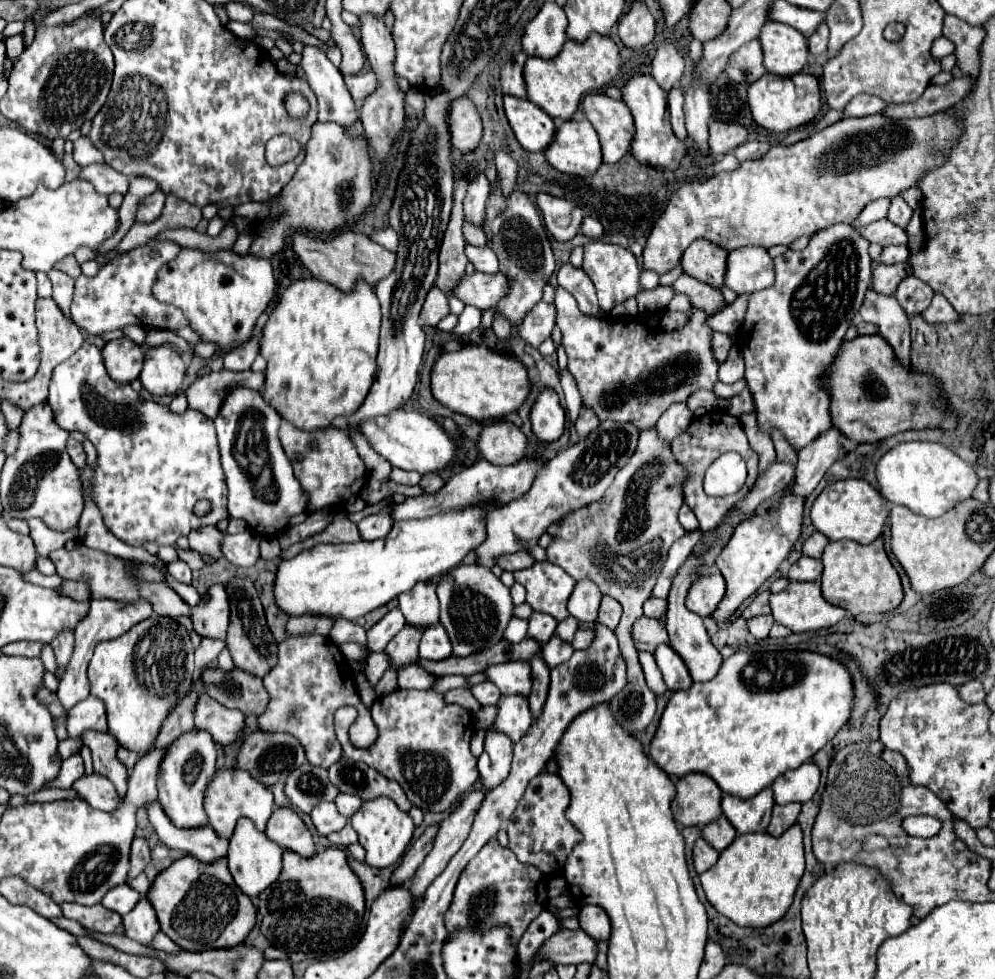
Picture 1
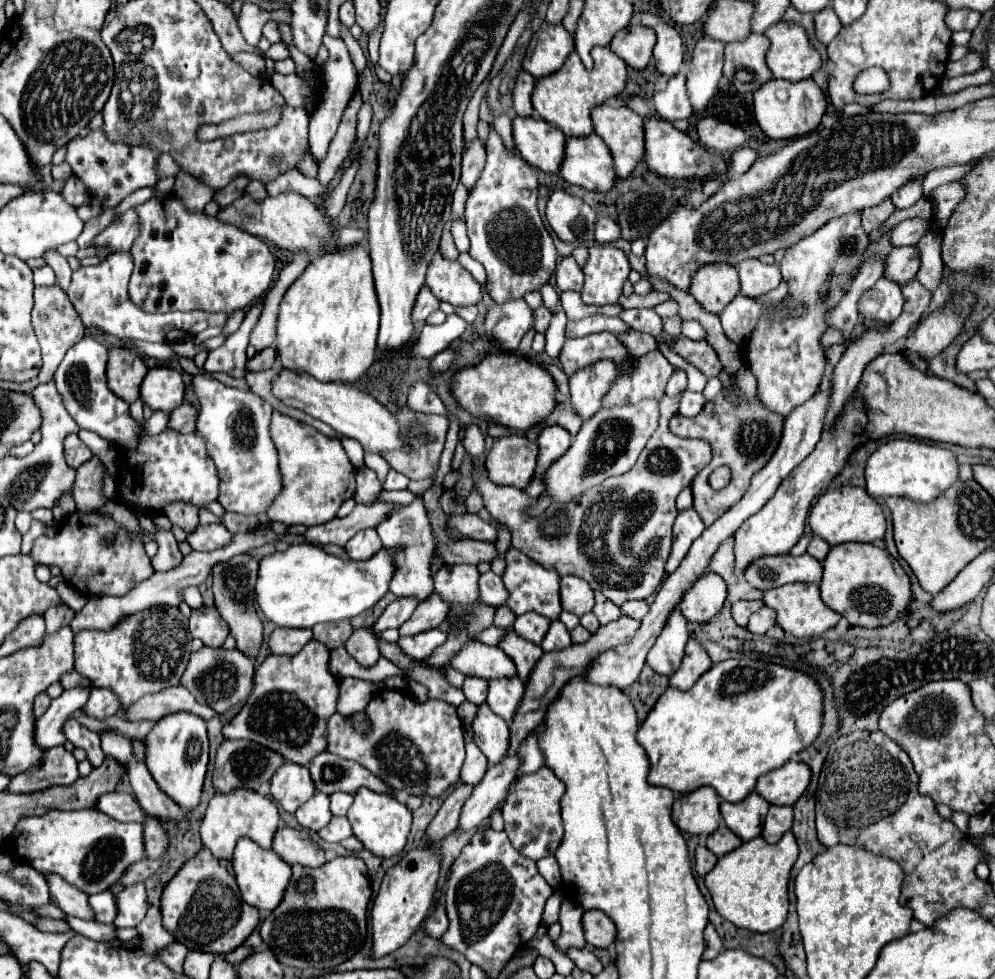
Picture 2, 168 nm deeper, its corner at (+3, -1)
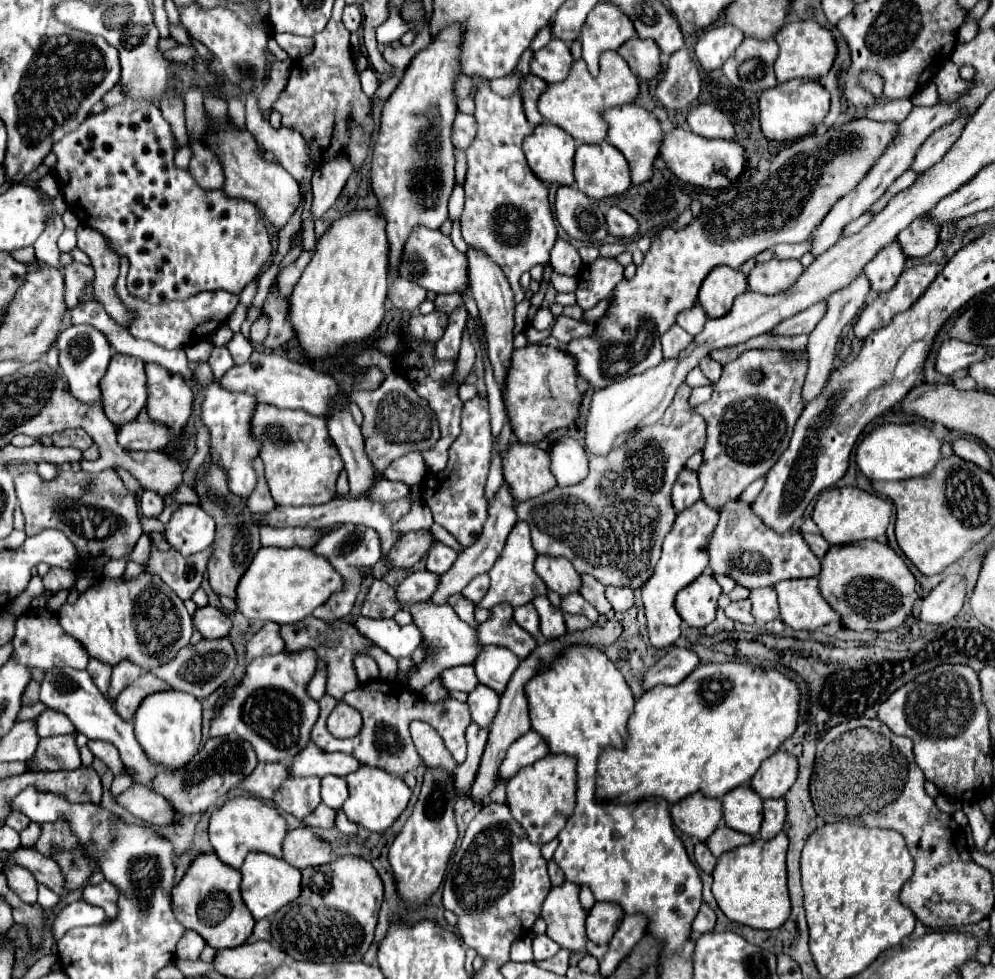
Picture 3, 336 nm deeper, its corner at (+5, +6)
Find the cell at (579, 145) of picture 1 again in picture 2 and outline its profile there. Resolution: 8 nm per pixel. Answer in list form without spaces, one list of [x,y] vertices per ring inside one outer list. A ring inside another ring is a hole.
[[[596,134],[568,138],[560,176],[568,184],[608,192],[616,180],[608,146]]]

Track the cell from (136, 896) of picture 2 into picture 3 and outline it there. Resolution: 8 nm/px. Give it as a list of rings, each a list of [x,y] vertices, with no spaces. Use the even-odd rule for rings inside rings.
[[[102,881],[100,885],[86,885],[82,891],[82,899],[94,907],[104,909],[106,917],[116,917],[116,901],[118,901],[118,889],[108,883]]]

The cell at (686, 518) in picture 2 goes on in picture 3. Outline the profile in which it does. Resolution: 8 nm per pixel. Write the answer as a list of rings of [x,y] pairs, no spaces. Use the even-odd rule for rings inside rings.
[[[684,467],[678,473],[678,479],[676,479],[674,489],[672,489],[672,505],[674,505],[676,513],[680,513],[684,507],[688,507],[694,501],[698,501],[698,497],[700,497],[698,475],[696,475],[696,471]]]

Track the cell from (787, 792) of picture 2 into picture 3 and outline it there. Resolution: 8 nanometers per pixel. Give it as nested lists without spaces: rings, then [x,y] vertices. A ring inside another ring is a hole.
[[[780,749],[760,765],[756,775],[750,779],[750,787],[762,799],[780,799],[794,785],[796,777],[798,777],[796,757]]]

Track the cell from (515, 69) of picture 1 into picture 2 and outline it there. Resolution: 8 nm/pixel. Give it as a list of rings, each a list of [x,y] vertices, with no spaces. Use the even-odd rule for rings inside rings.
[[[522,70],[516,76],[516,84],[512,90],[512,106],[518,116],[532,116],[534,114],[532,104],[530,104],[530,94],[532,94],[534,82],[536,82],[534,76],[530,76],[530,72],[526,72],[526,70]]]

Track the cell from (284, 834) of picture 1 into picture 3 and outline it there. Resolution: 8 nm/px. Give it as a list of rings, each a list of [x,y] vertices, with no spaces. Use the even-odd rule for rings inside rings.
[[[310,827],[288,831],[284,839],[284,861],[296,869],[318,867],[332,861],[332,847],[312,833]]]

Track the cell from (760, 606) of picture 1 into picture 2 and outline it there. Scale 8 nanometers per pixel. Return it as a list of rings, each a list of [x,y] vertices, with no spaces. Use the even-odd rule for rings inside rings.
[[[740,600],[732,606],[732,618],[736,620],[738,626],[746,626],[750,614],[758,612],[764,606],[762,600]]]

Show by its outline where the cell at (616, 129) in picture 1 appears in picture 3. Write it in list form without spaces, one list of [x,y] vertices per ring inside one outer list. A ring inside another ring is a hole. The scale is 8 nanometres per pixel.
[[[634,103],[630,105],[616,105],[608,111],[604,111],[604,119],[608,121],[608,143],[614,145],[628,161],[630,169],[632,169],[632,183],[634,185],[642,185],[652,177],[654,171],[654,159],[660,153],[660,145],[664,139],[664,131],[658,123],[658,119],[646,111],[644,107],[638,107]]]

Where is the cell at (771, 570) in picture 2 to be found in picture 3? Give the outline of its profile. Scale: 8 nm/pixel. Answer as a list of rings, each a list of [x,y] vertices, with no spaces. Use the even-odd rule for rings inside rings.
[[[742,499],[728,501],[720,511],[720,521],[708,543],[708,567],[714,575],[728,575],[746,589],[772,587],[784,579],[802,579],[820,575],[820,561],[806,545],[798,529],[776,533],[768,529]]]

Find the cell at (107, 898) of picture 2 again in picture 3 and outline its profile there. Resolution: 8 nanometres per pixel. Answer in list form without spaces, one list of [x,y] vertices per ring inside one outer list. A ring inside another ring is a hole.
[[[72,901],[70,905],[66,905],[54,919],[52,923],[52,933],[54,933],[54,941],[60,941],[64,937],[64,933],[72,927],[78,925],[98,925],[106,919],[102,909],[96,909],[92,905],[88,905],[86,901]]]

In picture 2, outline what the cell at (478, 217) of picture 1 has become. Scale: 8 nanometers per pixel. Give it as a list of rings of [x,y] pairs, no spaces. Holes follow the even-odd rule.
[[[476,138],[474,142],[470,142],[466,146],[464,156],[462,156],[462,178],[460,178],[460,182],[468,188],[468,192],[478,182],[478,176],[482,174],[484,164],[486,164],[486,150],[484,150],[482,142]]]

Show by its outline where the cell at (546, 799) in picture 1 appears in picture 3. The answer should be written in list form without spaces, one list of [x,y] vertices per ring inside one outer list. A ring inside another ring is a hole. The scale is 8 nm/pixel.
[[[554,755],[522,767],[506,787],[506,803],[520,825],[524,825],[532,843],[542,845],[552,841],[566,825],[576,805],[576,759],[568,755]]]

